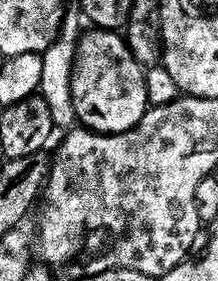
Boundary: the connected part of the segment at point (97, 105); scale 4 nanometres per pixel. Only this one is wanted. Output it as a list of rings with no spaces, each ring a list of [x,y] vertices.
[[[99,28],[85,29],[77,44],[70,80],[70,96],[77,123],[83,129],[99,134],[117,134],[134,128],[149,107],[144,71],[145,67],[134,60],[130,48],[124,43],[123,33]]]

